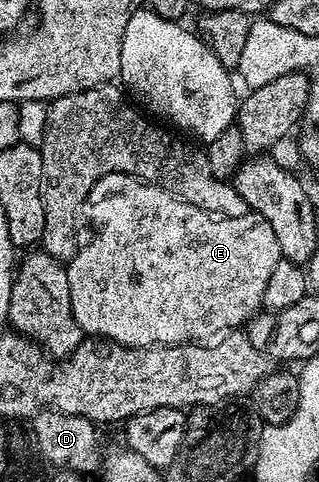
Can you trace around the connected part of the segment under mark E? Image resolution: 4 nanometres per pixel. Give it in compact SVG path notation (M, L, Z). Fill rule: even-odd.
M112 173L100 177L96 185L88 193L86 202L80 208L80 219L90 230L90 236L77 244L74 256L68 260L66 267L68 277L68 293L71 294L72 317L76 325L87 336L97 337L112 343L119 343L125 347L157 347L159 345L177 345L180 343L196 343L210 341L223 333L229 333L241 328L258 314L262 307L264 289L267 288L269 274L276 268L278 260L282 258L276 237L272 233L272 225L264 221L264 217L256 214L241 215L223 219L209 215L191 203L185 203L177 195L157 187L155 183L144 183L133 175Z

